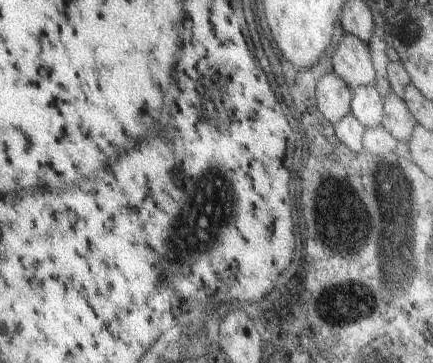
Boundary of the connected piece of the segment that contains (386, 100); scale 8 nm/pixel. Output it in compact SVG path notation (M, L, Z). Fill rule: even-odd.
M389 92L383 98L380 128L383 128L397 142L406 142L415 124L413 116L405 107L402 98Z

